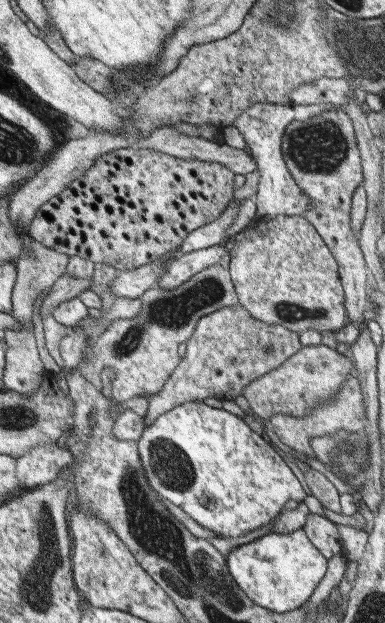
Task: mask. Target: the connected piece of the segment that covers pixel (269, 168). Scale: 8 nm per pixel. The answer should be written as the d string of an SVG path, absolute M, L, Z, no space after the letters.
M257 102L245 110L233 122L243 135L251 157L256 161L256 172L260 175L257 193L253 199L257 206L255 216L270 221L279 214L288 216L301 215L311 208L311 200L308 195L298 186L293 174L288 170L288 165L282 154L282 141L286 127L295 120L310 120L318 116L323 110L335 110L337 105L330 103L318 104L272 104L270 102Z

